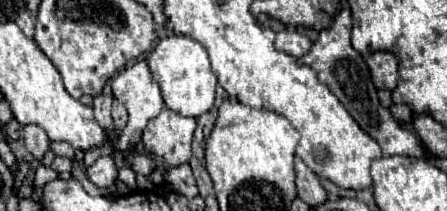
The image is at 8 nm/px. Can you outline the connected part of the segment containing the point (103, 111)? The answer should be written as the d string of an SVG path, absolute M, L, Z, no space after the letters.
M97 95L95 101L93 101L93 111L95 111L95 119L99 121L99 125L103 125L103 129L107 131L113 131L113 121L111 121L111 103L113 103L113 97L111 95Z

